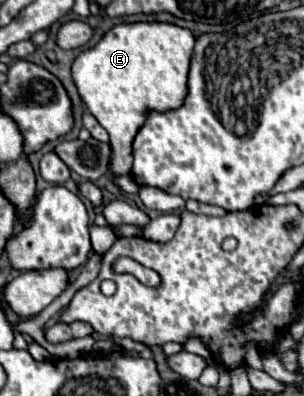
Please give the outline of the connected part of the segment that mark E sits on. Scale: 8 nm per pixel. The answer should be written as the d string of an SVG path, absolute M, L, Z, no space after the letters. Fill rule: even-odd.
M122 24L112 28L102 42L82 52L72 66L72 78L88 112L110 134L112 172L132 172L132 140L144 126L148 112L180 108L188 94L188 68L194 36L172 24Z

